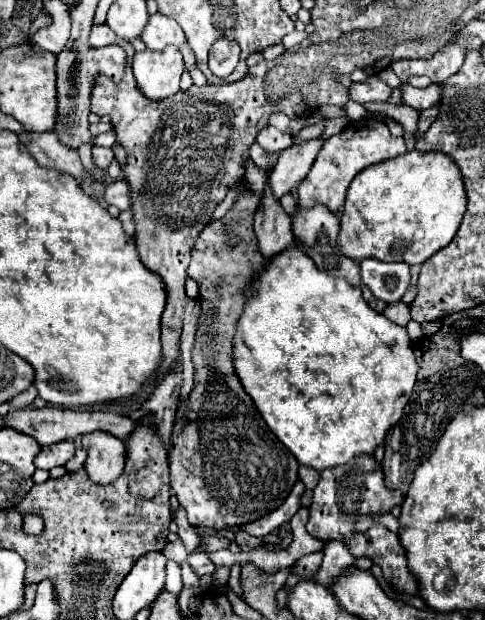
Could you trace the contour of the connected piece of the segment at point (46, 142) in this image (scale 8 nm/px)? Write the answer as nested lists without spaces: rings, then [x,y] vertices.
[[[23,132],[23,134],[19,134],[19,140],[25,144],[25,148],[37,160],[39,166],[69,174],[75,180],[81,180],[87,176],[85,168],[81,166],[77,150],[63,146],[57,140],[55,132],[41,132],[41,134]]]

